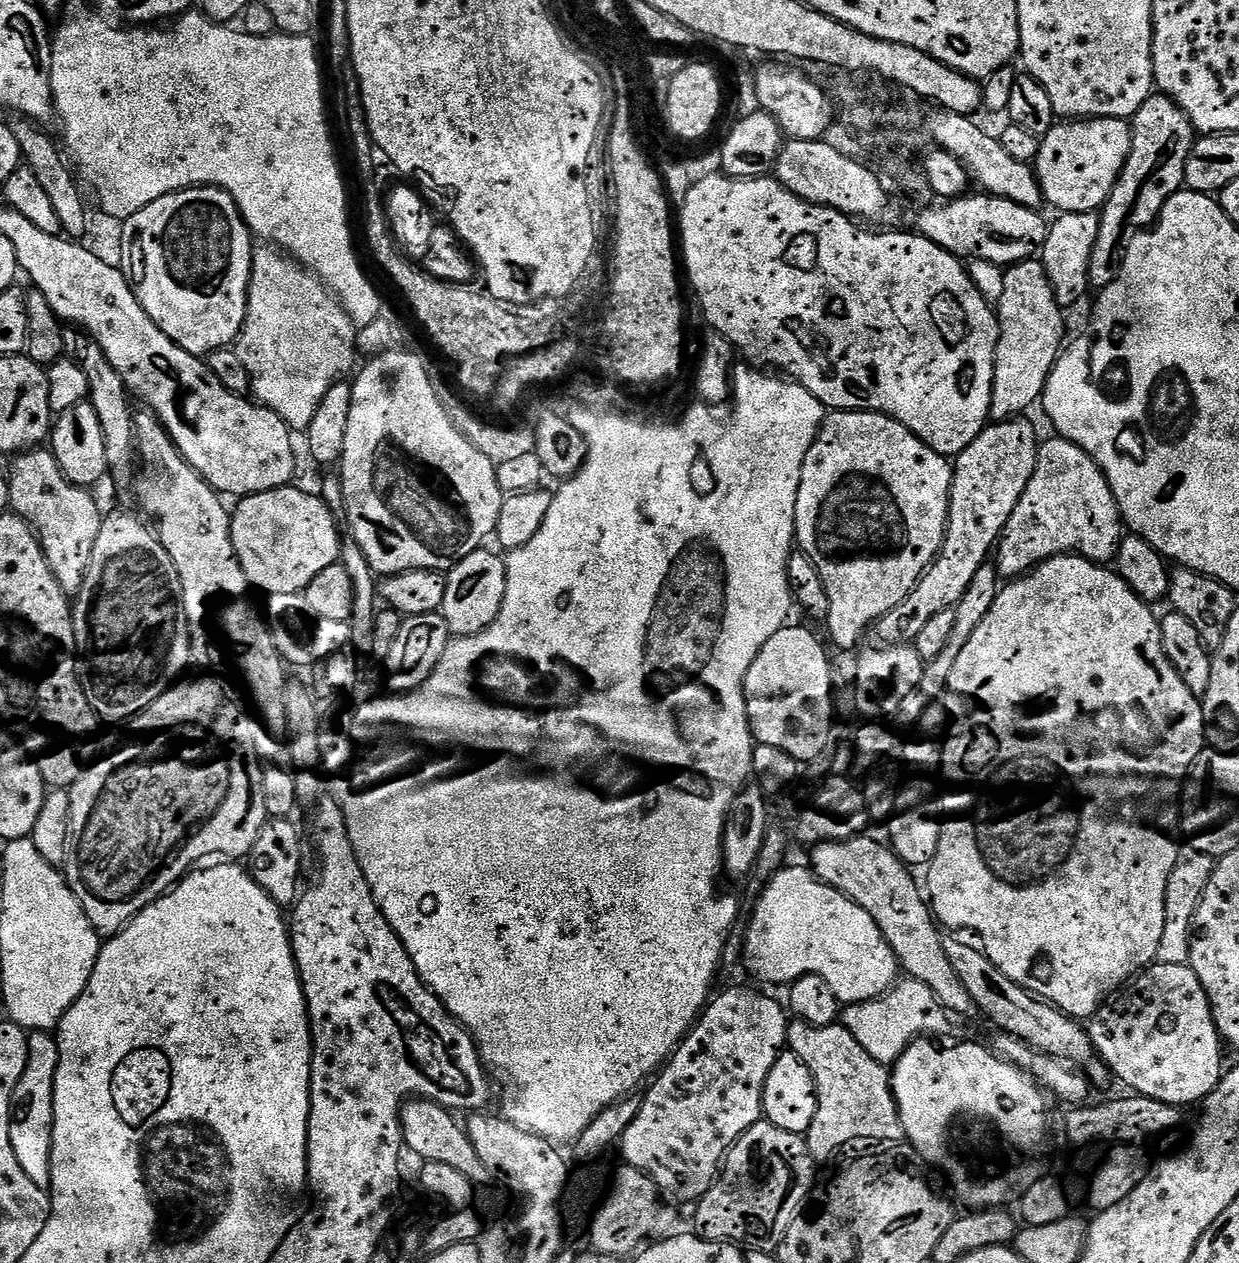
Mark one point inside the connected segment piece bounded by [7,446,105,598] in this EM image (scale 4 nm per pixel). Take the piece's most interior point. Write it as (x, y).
(67, 518)

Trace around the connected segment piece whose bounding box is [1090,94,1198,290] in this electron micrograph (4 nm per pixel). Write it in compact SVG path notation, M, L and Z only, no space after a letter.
M1163 94L1148 96L1130 123L1132 152L1126 158L1114 190L1099 209L1098 242L1094 242L1094 254L1090 260L1090 285L1096 290L1110 286L1110 282L1118 278L1136 233L1153 227L1168 199L1185 187L1184 167L1198 139L1187 114Z

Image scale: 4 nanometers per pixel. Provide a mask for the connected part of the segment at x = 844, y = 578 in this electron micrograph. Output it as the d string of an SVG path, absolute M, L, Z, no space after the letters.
M832 410L824 417L824 425L820 428L820 433L816 435L816 441L810 446L810 454L806 454L806 462L802 466L802 478L798 486L798 502L796 503L796 538L795 543L798 545L799 551L805 552L807 556L814 562L814 566L818 570L818 574L822 574L822 586L826 586L826 598L830 598L830 610L826 617L826 625L828 624L828 634L833 642L840 648L852 648L864 636L864 631L871 629L876 621L881 620L883 616L890 610L894 610L894 606L901 604L906 600L914 586L918 586L918 582L923 578L926 569L934 563L937 556L940 555L940 547L944 544L944 534L948 531L948 503L952 497L952 474L954 468L950 463L949 457L939 456L926 442L922 442L915 436L906 426L902 426L897 420L893 420L891 416L875 410Z

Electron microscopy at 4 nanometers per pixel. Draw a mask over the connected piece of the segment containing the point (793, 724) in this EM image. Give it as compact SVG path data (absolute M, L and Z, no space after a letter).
M786 626L762 646L758 658L750 666L744 679L744 693L748 703L748 721L752 727L752 738L756 744L778 746L786 750L790 758L801 762L811 762L825 755L828 735L832 732L832 714L834 715L834 681L832 682L832 664L820 645L820 640L808 628Z

